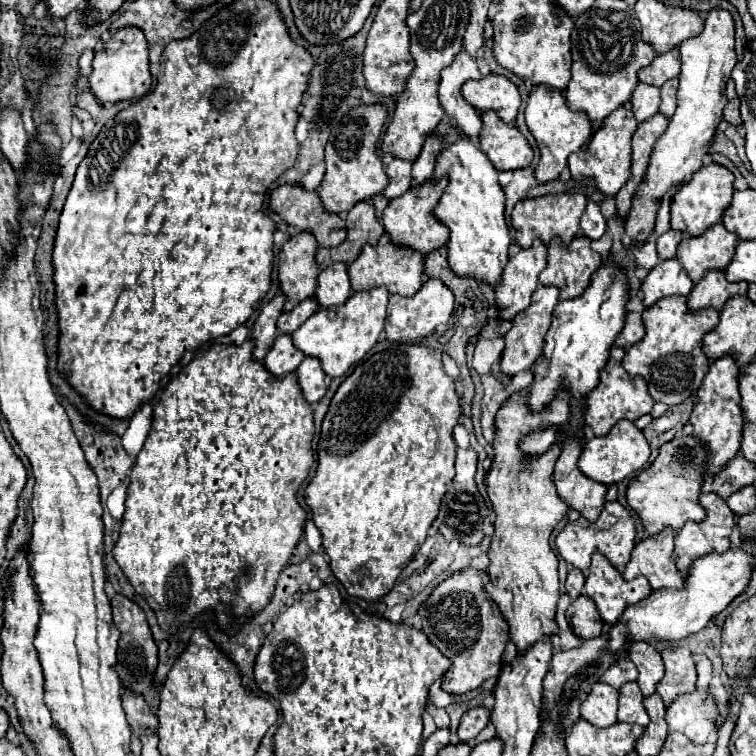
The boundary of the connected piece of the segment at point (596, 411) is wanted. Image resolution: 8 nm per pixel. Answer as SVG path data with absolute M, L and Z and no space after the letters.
M615 348L613 356L605 364L605 368L599 374L599 386L587 396L587 408L585 410L585 424L593 430L595 436L607 436L607 432L619 422L619 420L631 420L635 422L643 414L649 414L655 400L651 400L647 392L647 384L641 376L631 376L621 366L621 356L625 356L625 350Z

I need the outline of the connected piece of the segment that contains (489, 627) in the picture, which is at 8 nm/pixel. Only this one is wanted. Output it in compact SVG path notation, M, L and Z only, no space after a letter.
M475 568L459 570L459 572L451 574L447 580L443 580L417 610L417 614L423 620L423 624L421 624L423 634L429 638L431 644L435 644L439 648L439 652L443 652L443 656L447 656L451 660L451 670L445 674L445 680L441 684L441 688L449 694L465 694L469 690L475 690L487 678L493 678L501 672L501 654L509 640L509 626L507 626L505 618L501 616L497 604L487 596L487 592L485 592L487 582L489 582L489 576L481 570L475 570Z

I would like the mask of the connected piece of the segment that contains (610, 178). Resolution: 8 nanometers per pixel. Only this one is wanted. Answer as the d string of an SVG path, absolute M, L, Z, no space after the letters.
M623 106L623 108L617 108L615 112L611 112L611 116L607 116L607 120L603 120L603 124L591 136L587 150L583 150L581 154L569 156L571 178L575 178L575 180L593 178L597 190L603 196L615 196L619 192L619 188L623 188L623 184L627 182L627 176L629 176L631 136L635 132L635 128L637 128L637 122L635 122L629 106Z

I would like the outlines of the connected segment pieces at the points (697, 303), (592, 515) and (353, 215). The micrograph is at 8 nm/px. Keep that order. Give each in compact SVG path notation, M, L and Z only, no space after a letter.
M721 270L707 272L707 276L697 282L687 296L687 308L689 310L703 310L703 308L715 308L721 310L725 302L733 296L745 296L747 284L743 282L727 282L725 274Z
M569 438L567 442L563 442L561 456L553 470L553 482L559 498L569 508L577 510L583 518L593 522L595 518L599 518L603 510L607 486L595 484L595 480L587 480L587 476L579 472L577 468L579 454L581 454L579 440Z
M359 202L347 214L347 238L337 248L319 248L315 254L315 262L319 268L327 268L335 262L353 264L363 248L363 244L375 246L379 238L385 234L383 226L375 218L375 208L367 202Z

